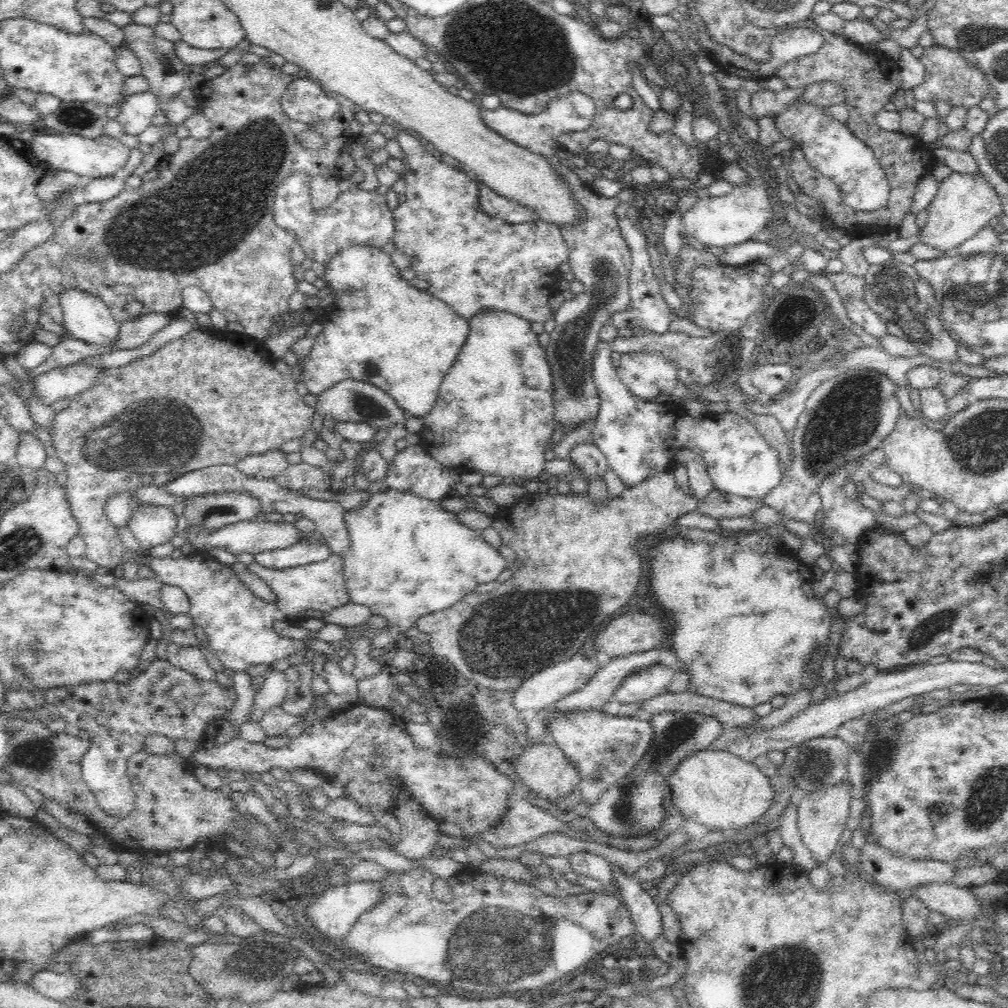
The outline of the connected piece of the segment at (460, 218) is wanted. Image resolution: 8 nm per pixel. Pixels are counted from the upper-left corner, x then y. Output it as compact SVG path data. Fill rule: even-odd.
M399 129L398 138L396 141L400 144L402 151L405 154L404 157L404 172L402 178L406 183L405 196L406 201L399 203L398 209L393 212L395 231L393 234L393 240L395 250L405 254L410 262L408 268L414 269L415 277L421 278L427 281L427 292L434 295L436 298L443 300L454 312L457 312L462 318L472 318L480 311L497 310L504 311L510 314L515 314L520 318L526 319L528 322L542 322L543 324L549 319L555 320L555 312L550 304L548 298L554 296L559 292L557 287L557 277L560 275L558 267L560 264L567 262L570 251L566 241L563 239L561 230L557 226L552 224L545 224L544 222L526 222L520 226L510 225L499 219L494 219L488 214L484 213L480 209L479 204L479 188L477 187L477 180L469 173L456 171L454 168L448 166L448 164L442 162L440 158L433 156L432 149L429 148L422 140L415 136L411 132L401 131Z

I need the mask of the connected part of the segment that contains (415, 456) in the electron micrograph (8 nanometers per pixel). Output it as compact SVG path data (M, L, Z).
M408 444L397 454L394 461L389 463L385 481L390 489L402 491L402 493L414 493L418 497L439 502L446 495L455 494L457 484L461 482L460 474L460 470L444 466L432 458L420 444Z

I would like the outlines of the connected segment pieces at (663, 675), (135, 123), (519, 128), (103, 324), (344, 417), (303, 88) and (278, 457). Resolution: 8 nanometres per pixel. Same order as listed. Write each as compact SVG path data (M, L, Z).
M662 663L655 664L625 678L614 691L612 699L616 699L620 704L643 703L649 698L666 693L671 681L671 667L662 666Z
M150 92L134 94L121 106L117 122L123 133L140 137L140 134L152 126L152 119L159 110L155 95Z
M574 92L570 95L560 95L560 98L556 98L539 114L526 115L503 105L496 110L482 108L482 121L498 135L514 142L514 145L526 148L542 157L554 157L558 152L565 150L563 140L566 137L579 135L591 124L594 112L595 107L589 96Z
M62 288L58 294L62 309L62 322L65 335L71 335L88 344L112 344L118 338L119 326L111 313L110 307L97 295L81 288Z
M344 378L344 380L336 382L330 388L326 388L324 392L312 397L310 403L312 403L316 414L319 414L323 419L332 418L336 422L366 423L380 428L381 434L384 434L386 430L398 422L404 423L408 418L404 411L398 407L396 401L389 394L386 394L386 391L369 382L352 378Z
M292 78L291 84L283 93L282 111L293 122L304 122L310 127L314 124L328 124L340 116L340 102L323 91L315 81L306 78Z
M273 450L263 455L247 456L235 465L247 477L275 478L288 468L286 453L282 450Z

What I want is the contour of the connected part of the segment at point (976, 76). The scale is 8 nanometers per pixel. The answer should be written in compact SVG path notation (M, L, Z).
M938 45L926 47L919 60L925 66L926 73L923 83L913 91L916 101L934 103L934 105L945 102L952 108L970 110L979 106L987 98L988 91L992 89L986 76L954 50Z

